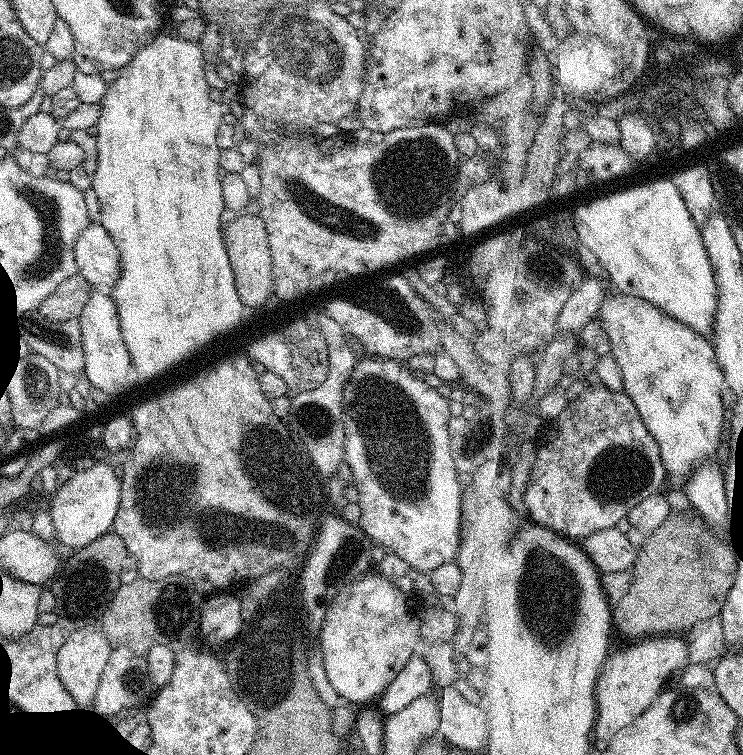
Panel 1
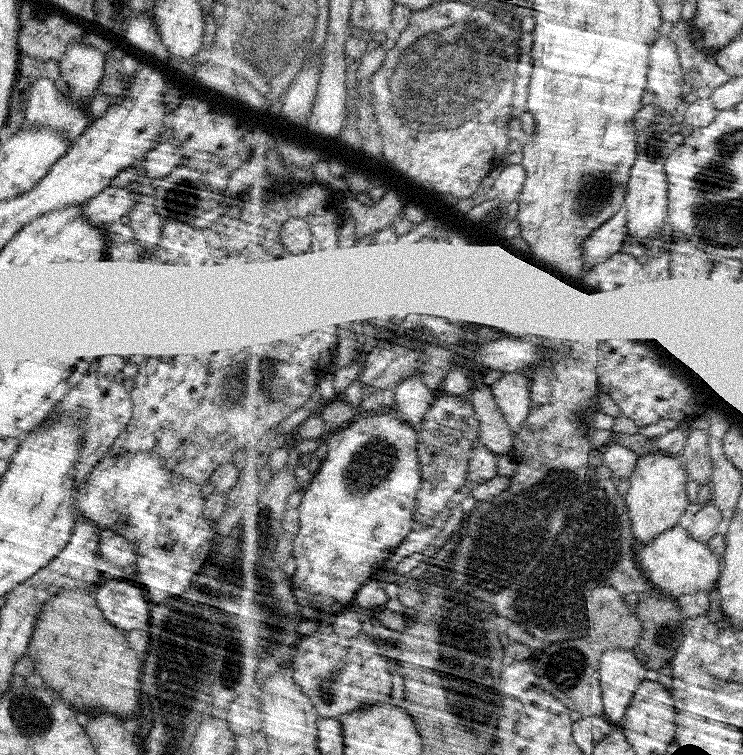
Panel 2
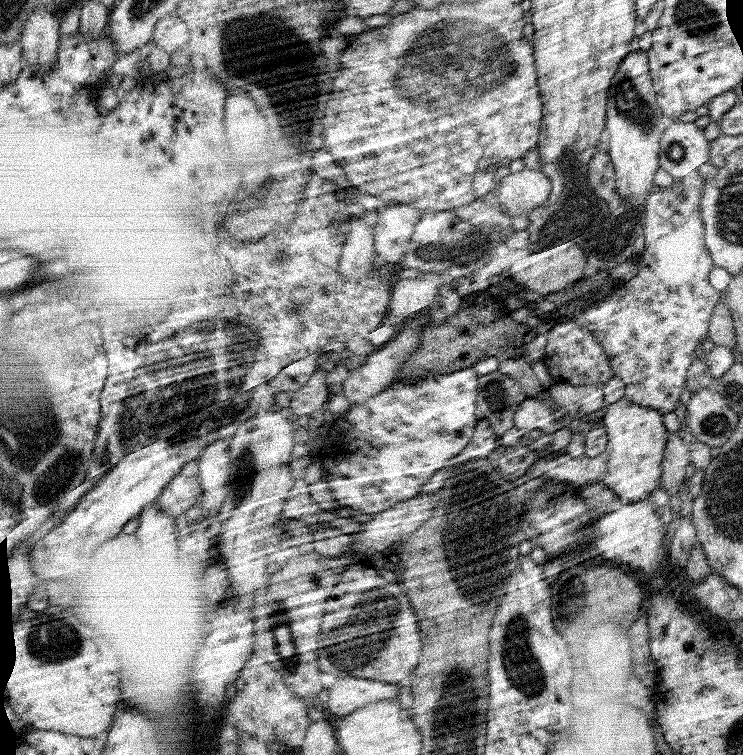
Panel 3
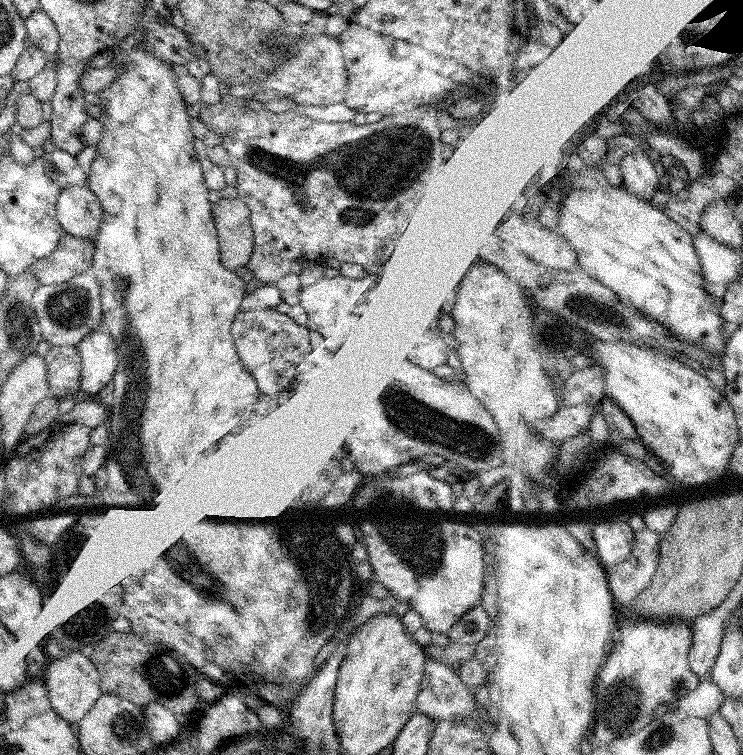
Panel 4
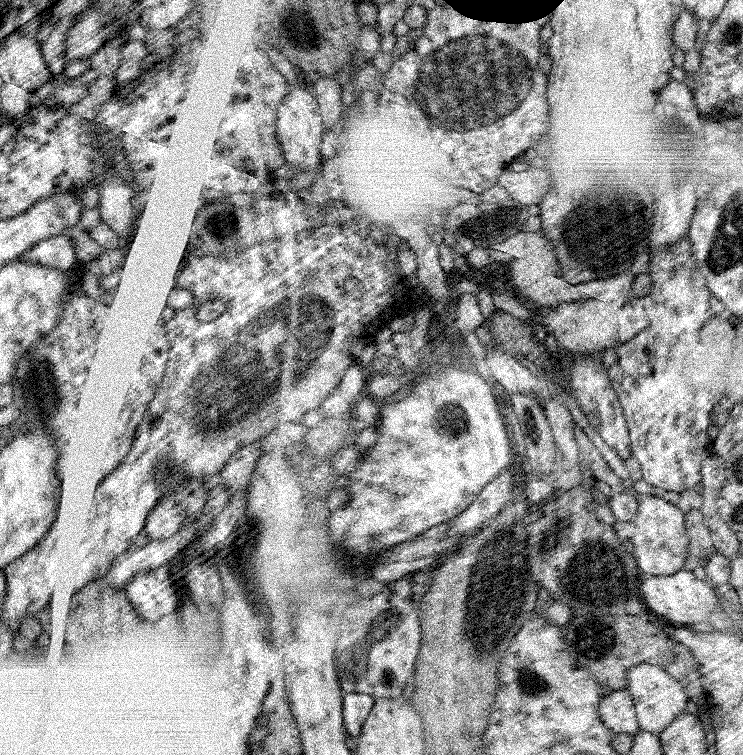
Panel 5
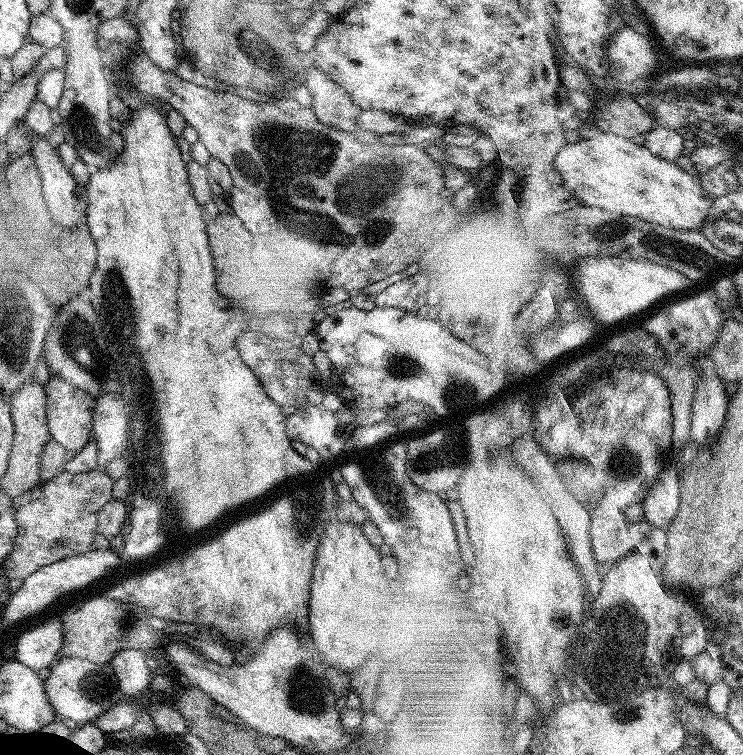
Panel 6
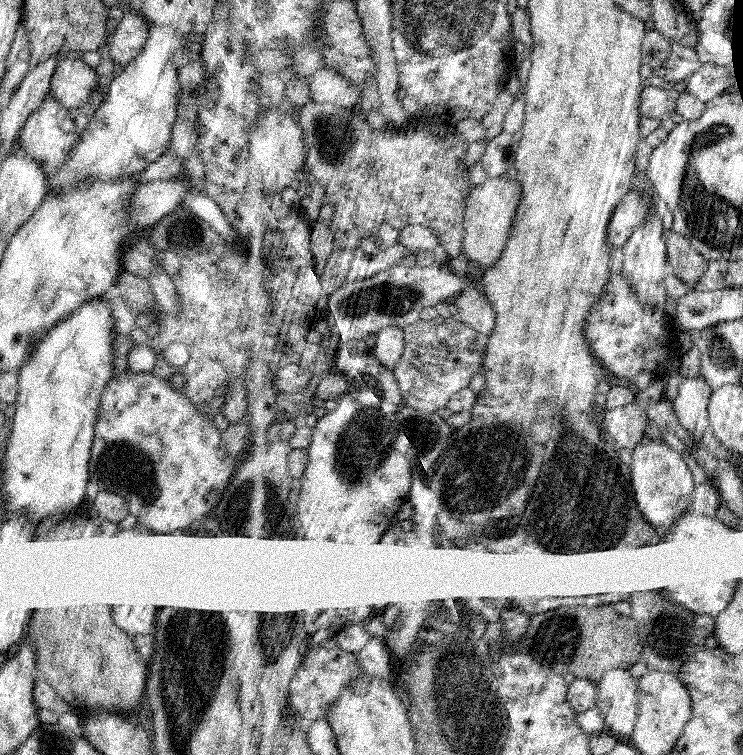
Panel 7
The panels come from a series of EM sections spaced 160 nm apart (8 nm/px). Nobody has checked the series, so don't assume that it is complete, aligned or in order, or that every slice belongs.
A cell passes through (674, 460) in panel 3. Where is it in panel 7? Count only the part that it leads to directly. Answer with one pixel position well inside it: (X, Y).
(692, 409)

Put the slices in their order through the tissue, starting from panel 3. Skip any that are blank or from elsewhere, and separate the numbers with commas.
3, 5, 2, 7, 1, 4, 6

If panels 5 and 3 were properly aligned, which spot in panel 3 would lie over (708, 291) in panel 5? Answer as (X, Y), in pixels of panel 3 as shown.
(709, 267)

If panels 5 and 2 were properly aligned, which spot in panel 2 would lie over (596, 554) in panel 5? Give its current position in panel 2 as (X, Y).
(566, 561)

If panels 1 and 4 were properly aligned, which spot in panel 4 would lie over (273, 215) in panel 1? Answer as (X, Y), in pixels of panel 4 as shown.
(261, 202)

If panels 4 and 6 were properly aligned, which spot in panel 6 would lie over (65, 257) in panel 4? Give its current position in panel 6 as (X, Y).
(63, 273)

